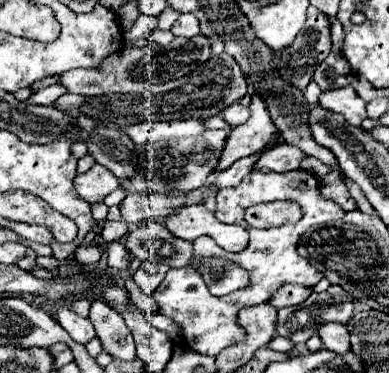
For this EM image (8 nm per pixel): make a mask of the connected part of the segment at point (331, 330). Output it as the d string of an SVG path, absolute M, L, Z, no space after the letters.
M335 322L323 324L319 328L319 336L321 336L325 348L339 354L339 356L345 356L351 350L349 332L347 332L347 328L343 324L335 324Z

